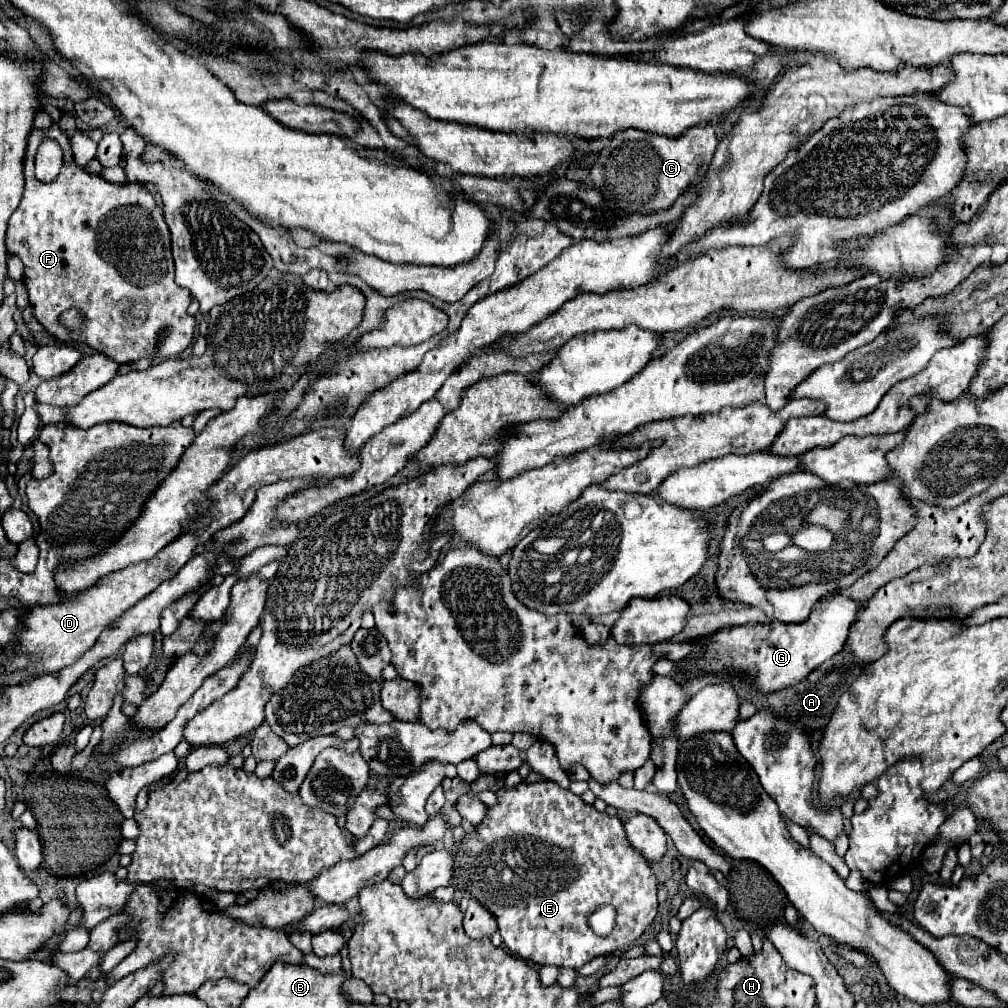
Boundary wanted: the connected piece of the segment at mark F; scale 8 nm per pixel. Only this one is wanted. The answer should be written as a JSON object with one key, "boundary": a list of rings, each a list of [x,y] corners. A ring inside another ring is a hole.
{"boundary":[[[55,124],[49,130],[33,130],[29,134],[25,156],[25,196],[9,220],[7,248],[11,254],[19,256],[25,266],[23,282],[37,320],[61,342],[85,342],[97,352],[113,358],[117,364],[135,362],[147,356],[153,356],[153,360],[177,358],[193,342],[197,320],[187,314],[187,306],[191,302],[189,290],[179,288],[173,280],[175,266],[169,228],[165,226],[155,198],[141,184],[113,186],[105,182],[105,178],[91,176],[85,168],[77,166],[73,162],[67,136]],[[43,138],[55,140],[63,150],[63,168],[49,184],[39,182],[33,174],[35,154]],[[71,308],[79,310],[83,316],[83,324],[75,330],[69,330],[59,322],[61,314]],[[167,326],[169,334],[165,344],[161,344],[159,352],[155,352],[155,346],[159,344],[157,336]]]}

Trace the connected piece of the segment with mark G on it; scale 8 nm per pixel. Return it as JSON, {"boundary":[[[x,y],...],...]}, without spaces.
{"boundary":[[[833,592],[821,598],[813,606],[809,618],[799,624],[785,624],[775,620],[769,624],[723,628],[715,632],[707,644],[701,642],[701,654],[691,660],[697,664],[699,670],[705,670],[707,674],[717,674],[721,680],[723,678],[731,680],[727,676],[727,666],[743,670],[755,680],[753,684],[757,692],[769,694],[773,690],[781,690],[801,682],[803,678],[809,676],[811,670],[815,670],[819,664],[823,664],[839,650],[843,650],[849,634],[849,626],[857,620],[861,608],[863,604]]]}

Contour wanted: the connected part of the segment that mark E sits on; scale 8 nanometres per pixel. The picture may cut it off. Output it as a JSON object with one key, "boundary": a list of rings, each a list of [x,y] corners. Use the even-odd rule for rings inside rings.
{"boundary":[[[539,780],[531,784],[521,782],[515,788],[499,788],[497,802],[499,804],[487,810],[483,822],[475,826],[475,832],[465,834],[463,846],[455,850],[451,886],[473,896],[495,916],[503,944],[511,950],[511,954],[535,964],[579,970],[597,956],[607,956],[629,948],[651,926],[657,914],[655,874],[645,858],[627,846],[629,842],[625,842],[625,830],[617,816],[597,812],[571,790],[565,790],[551,780]],[[489,854],[495,854],[497,860],[493,868],[483,864]],[[499,864],[501,868],[503,864],[511,868],[511,880],[499,880]],[[603,904],[613,906],[617,912],[615,928],[605,938],[597,936],[589,928],[589,916]]]}

